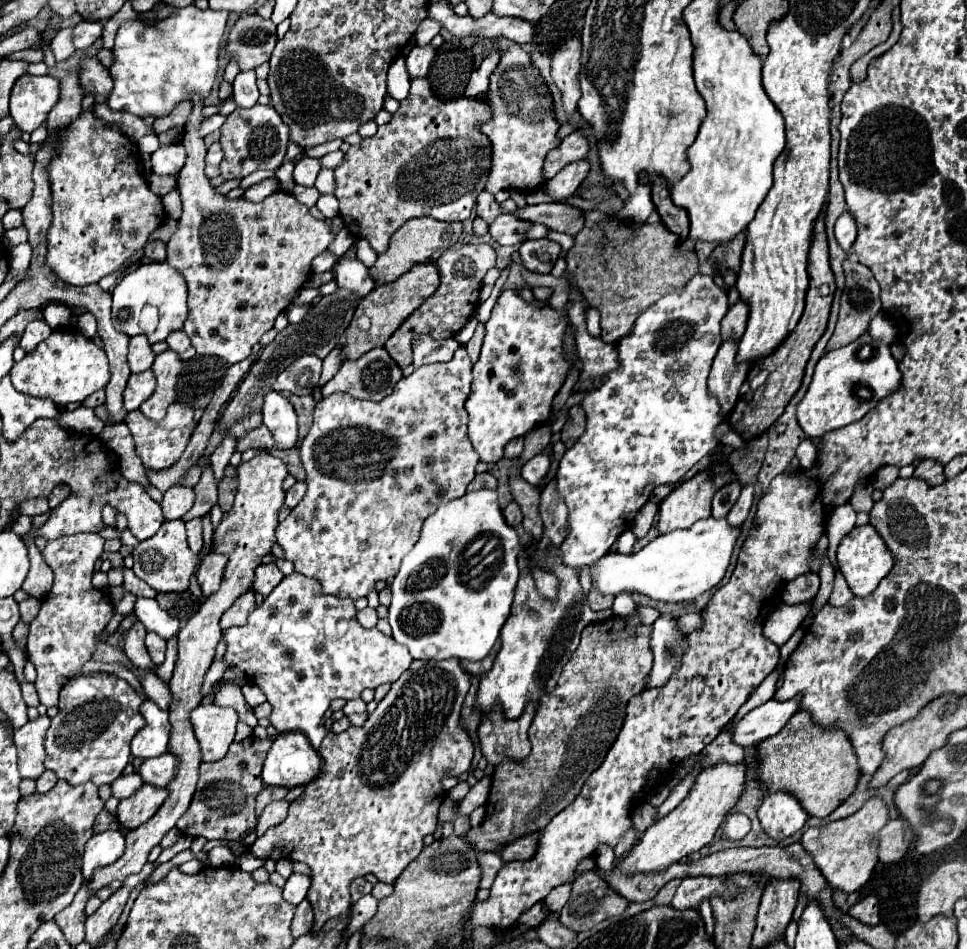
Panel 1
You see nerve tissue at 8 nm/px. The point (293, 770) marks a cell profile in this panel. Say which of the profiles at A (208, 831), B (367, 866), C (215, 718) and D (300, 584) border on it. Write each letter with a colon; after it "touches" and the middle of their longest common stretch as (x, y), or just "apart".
A: touches (264, 762)
B: touches (320, 770)
C: apart
D: touches (303, 734)

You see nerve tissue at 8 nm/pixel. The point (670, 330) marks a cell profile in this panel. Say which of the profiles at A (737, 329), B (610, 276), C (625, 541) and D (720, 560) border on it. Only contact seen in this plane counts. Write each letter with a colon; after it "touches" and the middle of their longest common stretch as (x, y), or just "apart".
A: touches (720, 325)
B: touches (652, 304)
C: touches (619, 537)
D: touches (602, 556)

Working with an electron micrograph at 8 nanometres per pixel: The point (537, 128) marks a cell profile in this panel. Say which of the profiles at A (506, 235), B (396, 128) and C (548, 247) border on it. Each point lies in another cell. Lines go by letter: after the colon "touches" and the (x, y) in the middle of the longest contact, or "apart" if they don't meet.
A: apart
B: touches (489, 140)
C: apart

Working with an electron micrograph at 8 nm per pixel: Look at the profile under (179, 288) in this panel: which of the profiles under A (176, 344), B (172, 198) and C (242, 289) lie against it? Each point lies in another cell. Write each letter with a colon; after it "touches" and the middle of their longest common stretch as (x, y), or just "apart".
A: touches (171, 331)
B: apart
C: touches (186, 289)

